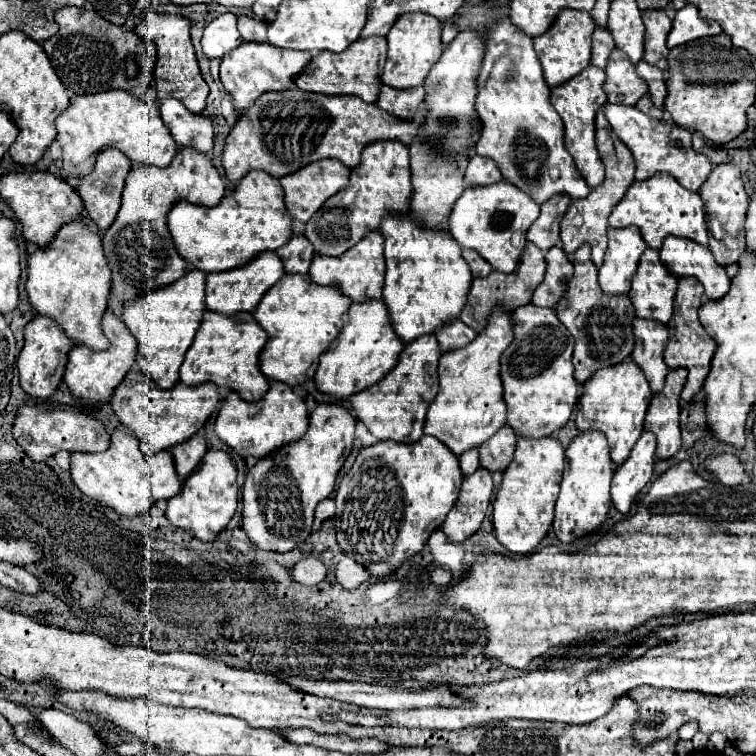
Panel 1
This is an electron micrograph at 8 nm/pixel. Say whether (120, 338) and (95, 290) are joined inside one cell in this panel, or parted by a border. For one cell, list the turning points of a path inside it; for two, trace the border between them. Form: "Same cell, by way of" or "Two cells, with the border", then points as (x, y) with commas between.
Two cells, with the border (74, 344), (86, 345), (93, 351), (108, 349), (109, 340), (103, 333), (102, 320), (104, 314), (109, 309)

